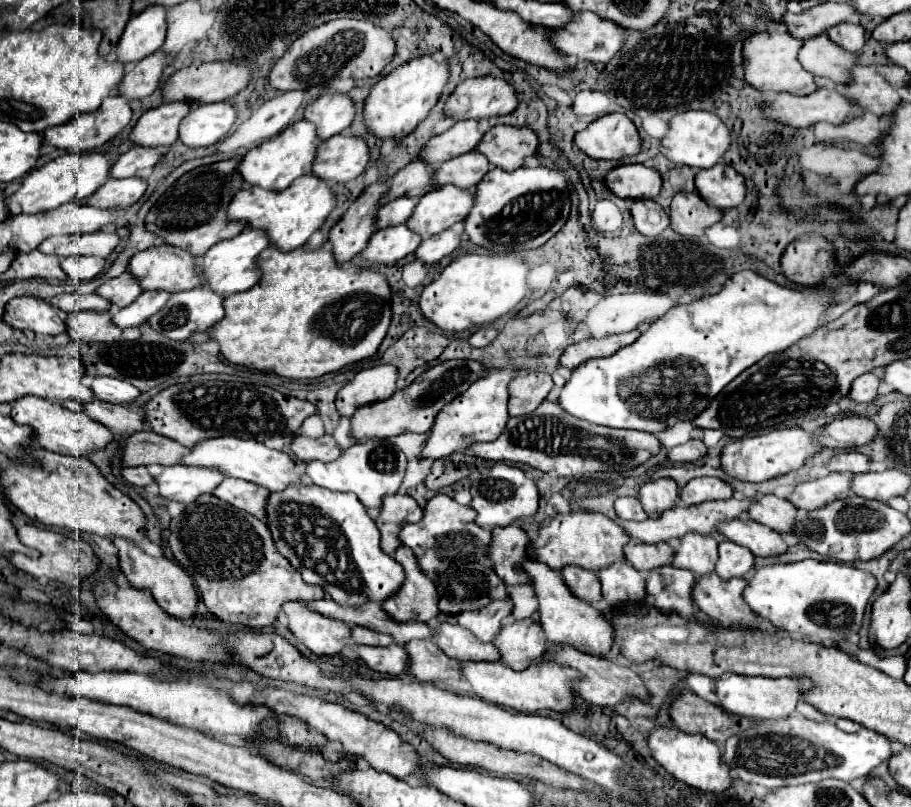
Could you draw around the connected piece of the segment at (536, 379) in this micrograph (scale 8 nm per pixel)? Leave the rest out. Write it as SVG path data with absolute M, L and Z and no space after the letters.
M529 372L509 384L509 416L531 414L551 392L553 380L547 372Z

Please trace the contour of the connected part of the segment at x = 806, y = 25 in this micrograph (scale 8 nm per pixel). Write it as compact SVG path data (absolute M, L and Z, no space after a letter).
M823 2L803 14L785 14L785 24L789 32L801 40L809 40L813 36L825 34L829 28L841 22L853 22L857 18L857 12L851 4L835 4L835 2Z

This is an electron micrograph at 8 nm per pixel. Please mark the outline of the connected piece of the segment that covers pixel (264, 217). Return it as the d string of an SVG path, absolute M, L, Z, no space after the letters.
M309 174L297 178L287 190L281 192L265 190L259 186L239 190L229 204L229 216L233 220L247 220L247 224L251 224L253 228L265 230L273 240L273 244L279 250L287 252L303 246L309 240L309 236L323 226L323 222L335 210L335 206L337 206L335 190L325 180L321 182L321 178Z

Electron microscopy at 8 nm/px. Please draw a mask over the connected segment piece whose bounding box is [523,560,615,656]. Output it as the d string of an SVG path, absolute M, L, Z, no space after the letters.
M525 560L523 572L531 578L531 586L535 592L535 598L539 600L539 624L553 644L569 644L581 652L595 654L599 656L601 652L613 648L613 628L611 624L603 618L601 610L589 606L583 600L577 600L567 588L567 584L561 580L561 574L557 570L547 568L541 562L535 560Z

